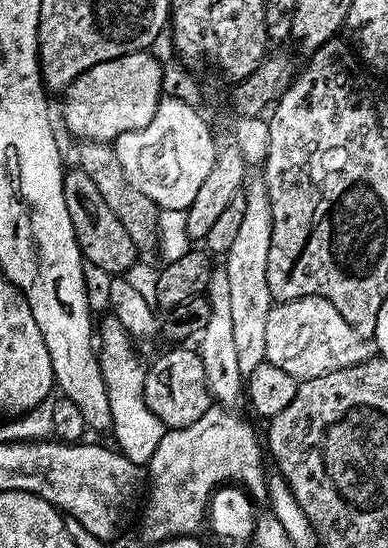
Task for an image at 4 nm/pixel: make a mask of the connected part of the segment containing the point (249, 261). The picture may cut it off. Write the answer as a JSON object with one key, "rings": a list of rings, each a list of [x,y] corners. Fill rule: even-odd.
{"rings":[[[247,181],[244,186],[246,208],[240,232],[232,248],[224,256],[224,269],[228,280],[228,293],[232,303],[232,337],[236,343],[236,357],[240,359],[240,372],[249,376],[259,364],[266,361],[264,339],[268,312],[272,305],[268,288],[268,248],[272,238],[272,208],[265,181]]]}

